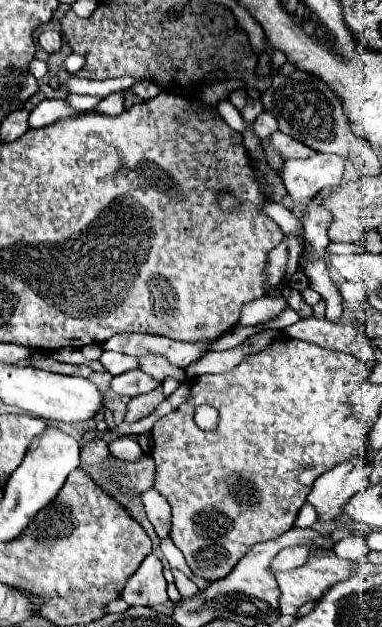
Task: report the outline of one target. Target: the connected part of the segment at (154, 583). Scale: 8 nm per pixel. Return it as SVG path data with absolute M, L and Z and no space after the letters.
M149 554L131 576L131 580L127 580L121 598L129 606L157 606L169 600L163 564L155 554Z

